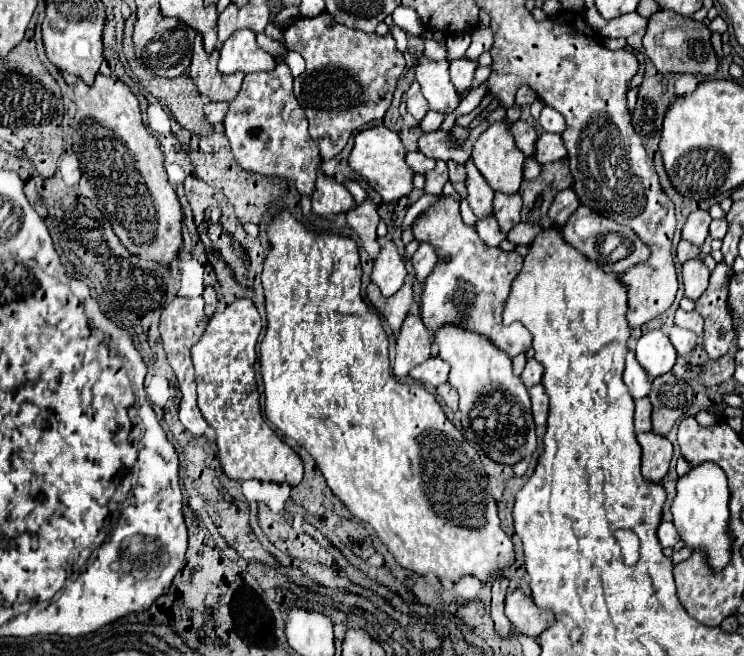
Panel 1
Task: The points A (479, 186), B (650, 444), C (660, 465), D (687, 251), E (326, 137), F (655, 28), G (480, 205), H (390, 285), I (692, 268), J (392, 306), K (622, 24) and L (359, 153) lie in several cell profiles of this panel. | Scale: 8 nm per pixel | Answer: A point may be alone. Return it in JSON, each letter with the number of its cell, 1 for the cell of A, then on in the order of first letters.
{"A":1,"B":2,"C":2,"D":3,"E":4,"F":5,"G":1,"H":6,"I":7,"J":8,"K":9,"L":10}

